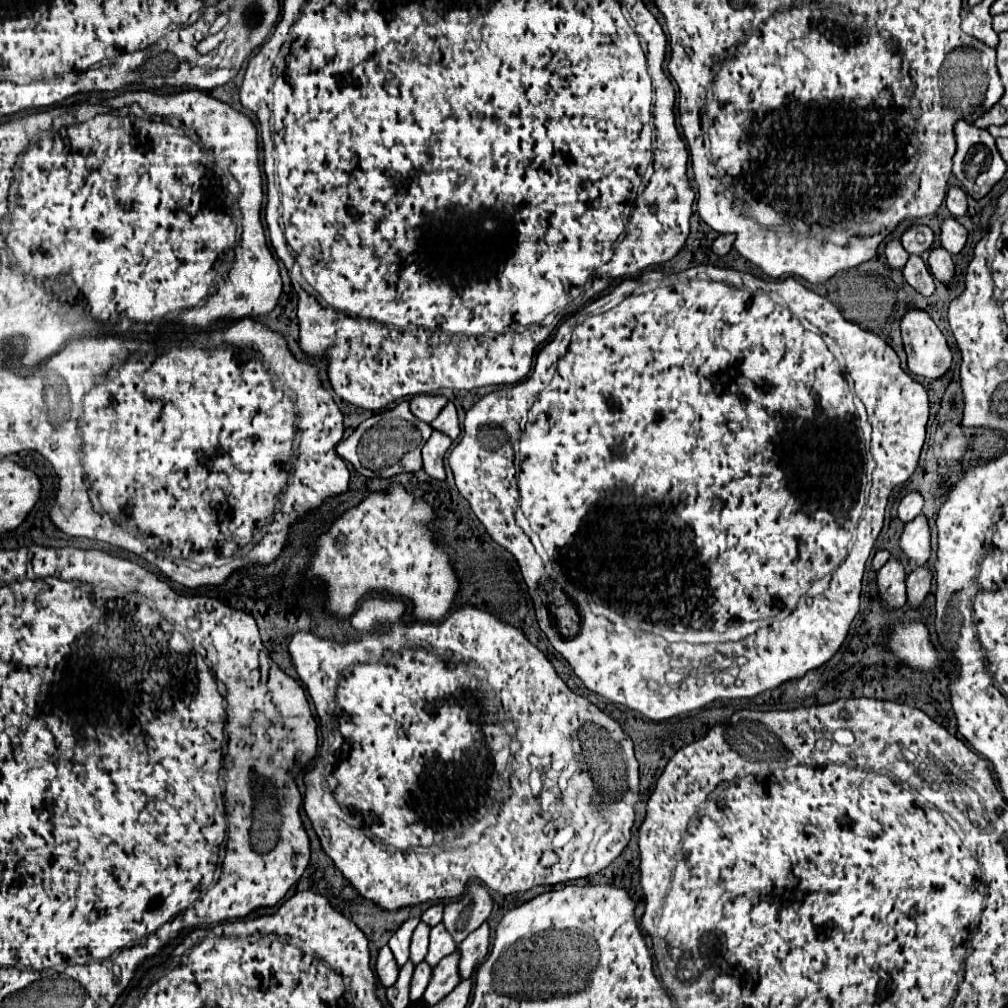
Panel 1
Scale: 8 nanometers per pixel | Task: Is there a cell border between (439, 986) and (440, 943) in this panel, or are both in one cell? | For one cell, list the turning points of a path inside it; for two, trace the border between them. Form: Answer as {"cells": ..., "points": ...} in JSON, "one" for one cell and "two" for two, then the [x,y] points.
{"cells":"two","points":[[433,967],[436,967],[440,963],[440,960],[442,960],[442,958],[448,957],[450,954],[453,954],[457,949]]}

